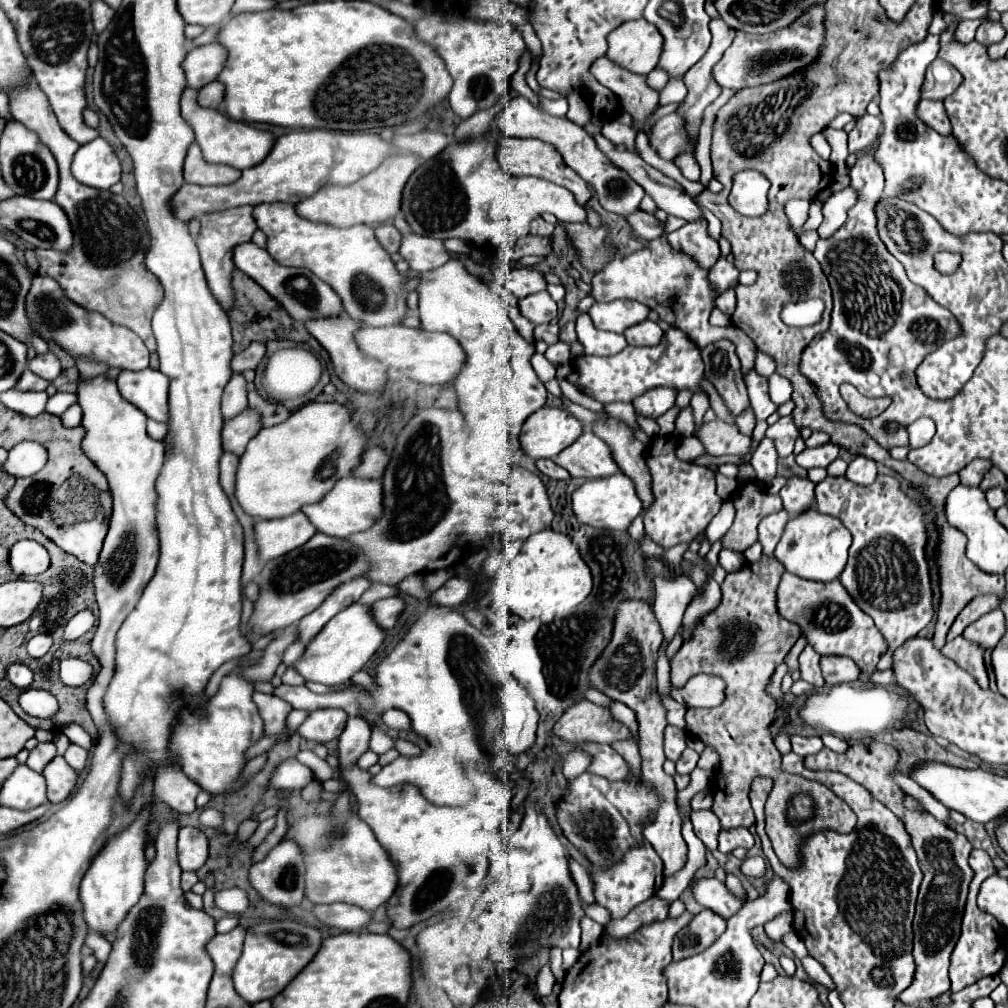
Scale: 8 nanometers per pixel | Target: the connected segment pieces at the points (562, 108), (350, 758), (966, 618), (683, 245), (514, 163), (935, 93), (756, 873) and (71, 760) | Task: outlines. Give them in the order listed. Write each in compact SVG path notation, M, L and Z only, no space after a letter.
M542 99L542 105L544 105L546 113L558 115L558 117L564 117L566 111L568 111L568 101L566 99Z
M350 717L346 723L346 729L340 735L338 751L340 751L340 767L348 769L356 765L362 753L368 751L370 741L370 727L362 717Z
M980 595L980 597L974 597L974 599L960 611L960 615L956 617L954 625L952 625L950 631L948 631L948 637L958 637L958 635L962 635L962 631L964 631L970 623L974 623L974 621L976 621L978 617L982 617L984 613L996 609L998 603L1000 603L1000 601L998 601L996 595Z
M704 219L686 223L678 231L672 231L668 241L676 251L682 249L692 255L702 267L712 267L720 259L720 245L708 235L708 223Z
M502 137L500 139L500 151L498 151L498 163L510 175L532 175L532 177L540 177L540 179L546 179L550 183L566 187L576 197L578 205L584 205L588 201L588 197L590 197L590 191L586 189L586 181L576 171L568 169L568 165L564 163L564 159L560 157L560 153L556 151L554 145L544 143L540 139Z
M932 61L922 85L922 99L946 99L962 83L962 75L946 61Z
M749 857L743 861L740 870L746 876L765 878L766 863L762 857Z
M70 745L70 747L66 749L66 753L64 753L64 759L66 759L66 763L68 763L72 769L82 771L82 769L86 767L86 761L88 761L88 751L82 749L82 747L78 747L78 745Z

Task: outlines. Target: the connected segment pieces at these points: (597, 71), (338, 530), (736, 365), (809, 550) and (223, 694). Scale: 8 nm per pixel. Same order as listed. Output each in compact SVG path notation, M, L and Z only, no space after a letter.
M600 57L594 61L592 75L620 99L622 109L628 111L632 119L640 123L640 129L650 137L652 125L648 125L646 121L658 109L660 91L648 85L648 77L632 73L616 65L608 57Z
M344 477L320 501L304 505L300 511L310 519L316 531L330 537L348 537L352 533L368 529L368 525L372 525L372 521L380 517L380 481Z
M718 341L718 343L706 345L702 349L702 361L706 365L708 379L714 383L726 407L734 415L746 409L748 393L740 375L740 361L734 353L734 345L730 341Z
M810 507L798 513L796 517L788 519L774 555L786 567L788 573L794 573L810 581L832 581L842 573L846 565L850 543L850 531L836 517L822 515Z
M238 669L222 679L218 693L206 705L208 715L204 719L190 711L182 711L170 741L182 771L210 795L228 795L250 783L250 777L242 775L248 763L246 751L264 735L264 721L252 701L254 687L248 685L248 681L240 681L236 673Z

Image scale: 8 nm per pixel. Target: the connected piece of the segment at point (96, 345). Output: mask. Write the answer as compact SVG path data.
M36 275L32 279L32 287L26 295L26 315L32 333L40 335L44 341L54 341L74 359L88 357L96 363L106 363L108 367L118 367L128 371L140 371L148 367L150 351L136 333L124 329L122 325L112 325L112 321L108 321L100 313L88 311L72 303L66 297L64 289L58 285L58 281L54 281L52 277Z

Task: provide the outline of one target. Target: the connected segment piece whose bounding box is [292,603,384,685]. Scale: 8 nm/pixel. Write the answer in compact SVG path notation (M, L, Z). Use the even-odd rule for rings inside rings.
M354 603L324 625L324 629L306 645L304 655L292 667L306 681L322 685L340 685L364 667L364 663L376 653L382 641L384 641L384 631L372 621L368 605Z

